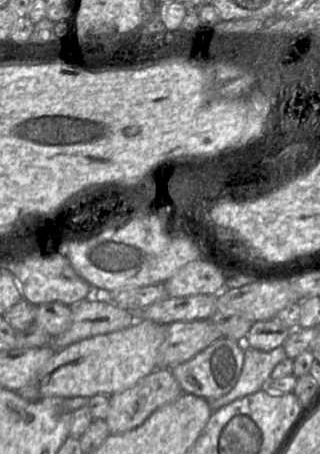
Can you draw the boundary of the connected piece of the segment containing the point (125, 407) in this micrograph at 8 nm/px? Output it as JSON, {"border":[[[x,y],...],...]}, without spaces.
{"border":[[[170,369],[154,370],[132,387],[109,396],[108,412],[105,418],[109,433],[118,435],[139,427],[153,412],[164,405],[174,402],[182,394],[183,391]]]}

